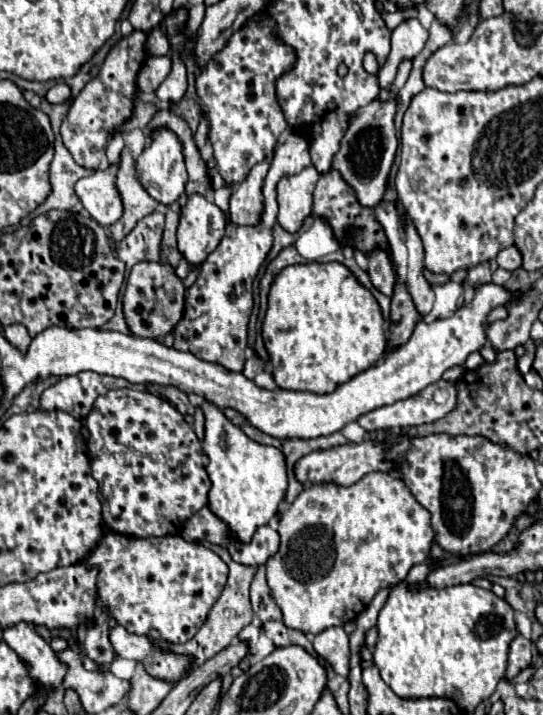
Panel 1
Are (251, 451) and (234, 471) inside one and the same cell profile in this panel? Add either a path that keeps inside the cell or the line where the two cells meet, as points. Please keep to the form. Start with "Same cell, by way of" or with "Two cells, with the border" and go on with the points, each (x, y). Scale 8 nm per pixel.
Same cell, by way of (250, 464), (236, 477)

